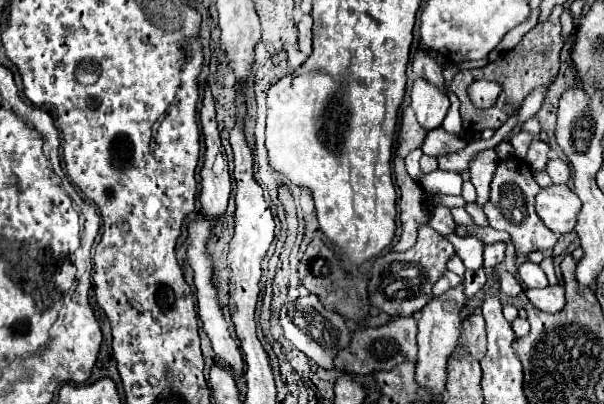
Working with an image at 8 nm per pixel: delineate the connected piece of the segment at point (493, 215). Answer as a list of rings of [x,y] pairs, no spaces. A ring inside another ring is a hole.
[[[516,157],[500,159],[494,179],[492,179],[492,193],[488,203],[484,205],[484,213],[488,217],[490,227],[502,229],[510,233],[512,243],[518,253],[528,255],[530,251],[546,251],[552,249],[558,241],[558,237],[540,221],[540,217],[534,211],[534,197],[540,191],[538,183],[534,181],[532,169],[524,165],[526,161],[518,161]]]

